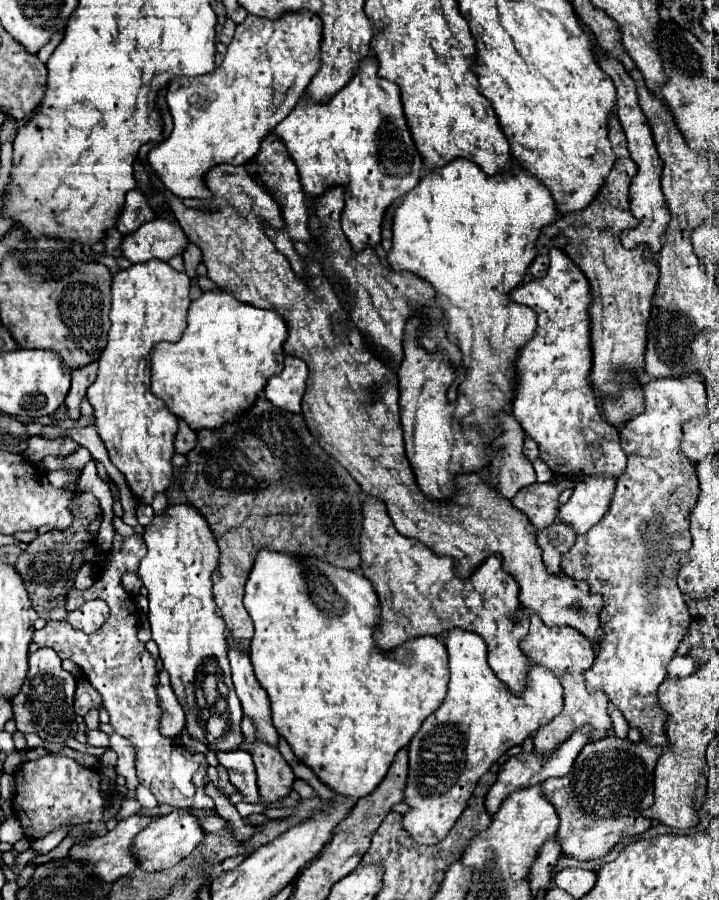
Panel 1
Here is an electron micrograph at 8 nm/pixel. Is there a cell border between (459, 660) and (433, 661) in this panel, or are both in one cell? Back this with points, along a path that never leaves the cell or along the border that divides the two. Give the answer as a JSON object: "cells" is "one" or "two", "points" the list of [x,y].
{"cells":"two","points":[[412,738],[420,730],[421,724],[426,720],[426,717],[429,717],[440,706],[447,693],[450,674],[448,654],[443,637]]}

